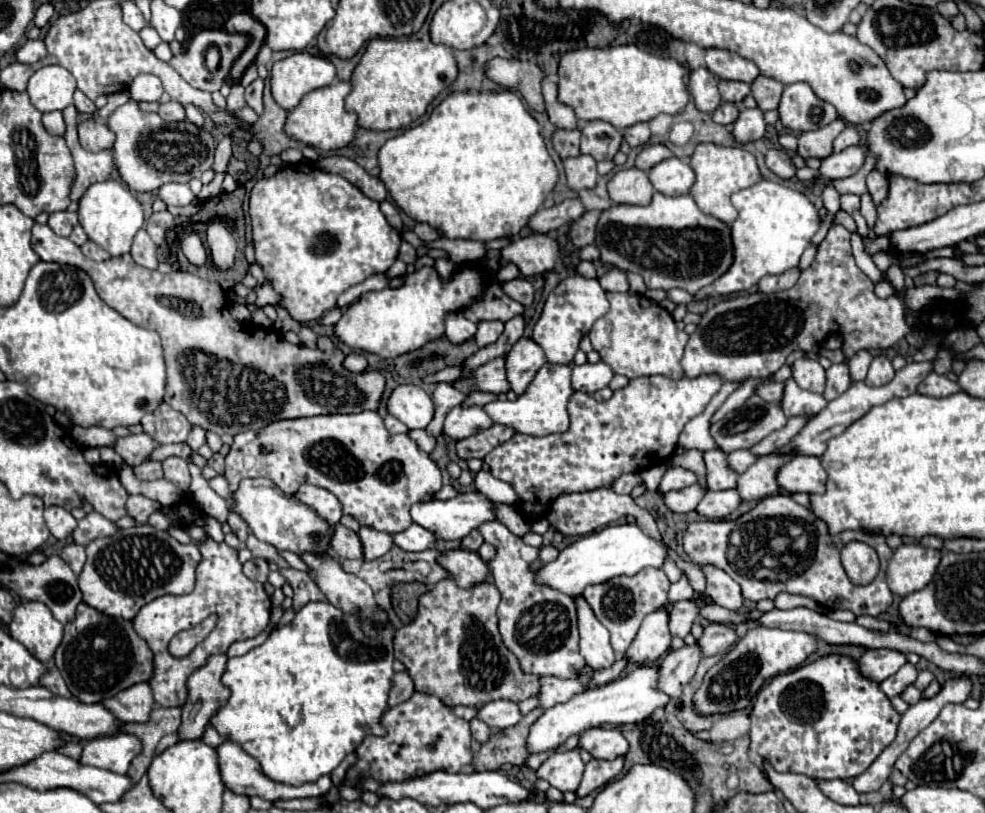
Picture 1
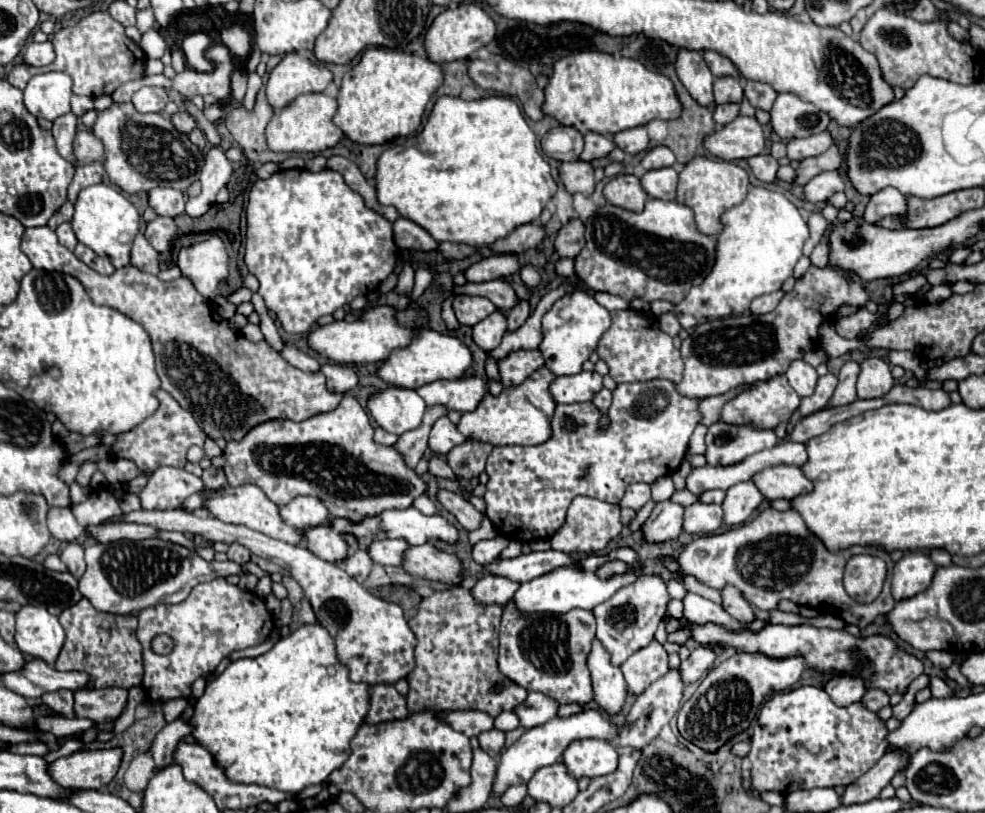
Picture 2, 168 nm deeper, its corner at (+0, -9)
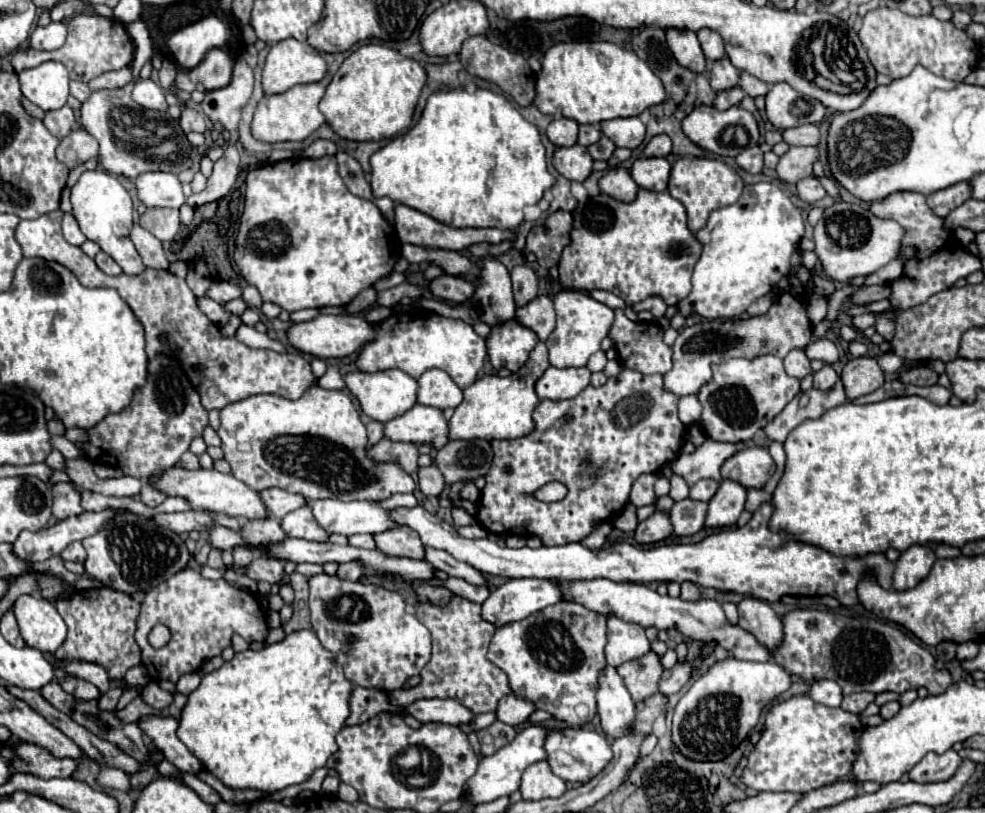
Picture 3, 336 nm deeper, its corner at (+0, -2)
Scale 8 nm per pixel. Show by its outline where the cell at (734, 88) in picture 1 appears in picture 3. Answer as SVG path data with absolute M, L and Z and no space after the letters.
M728 57L714 61L714 67L710 71L710 85L714 91L726 91L730 87L736 87L738 81L740 81L740 71L730 63Z

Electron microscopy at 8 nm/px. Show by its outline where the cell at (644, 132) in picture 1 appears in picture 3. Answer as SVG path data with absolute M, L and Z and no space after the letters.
M638 117L630 119L610 119L600 123L602 135L614 141L616 147L626 147L626 149L636 149L644 141L646 127Z

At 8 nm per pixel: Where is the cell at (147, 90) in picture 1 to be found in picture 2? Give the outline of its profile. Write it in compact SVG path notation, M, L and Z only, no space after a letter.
M144 86L132 96L132 104L138 112L162 112L168 102L168 92L158 86Z

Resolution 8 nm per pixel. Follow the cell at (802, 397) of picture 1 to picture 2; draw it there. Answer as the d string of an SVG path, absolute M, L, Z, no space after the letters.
M776 376L766 382L756 382L750 392L740 394L732 402L724 404L722 408L722 420L724 422L754 422L754 426L766 426L766 428L776 428L780 422L788 420L796 410L800 408L800 396L792 390L788 380L784 376Z

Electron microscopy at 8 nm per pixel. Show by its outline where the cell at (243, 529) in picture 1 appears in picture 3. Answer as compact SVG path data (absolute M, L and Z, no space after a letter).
M246 547L234 549L234 565L238 569L246 569L252 563L252 559L254 559L254 553L250 549L246 549Z

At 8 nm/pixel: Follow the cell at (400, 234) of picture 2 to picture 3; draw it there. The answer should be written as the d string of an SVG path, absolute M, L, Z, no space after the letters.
M396 205L396 233L402 243L412 243L420 247L434 247L434 249L450 249L450 251L464 251L466 247L474 243L500 243L502 239L516 239L514 231L502 231L502 229L456 229L450 225L444 225L436 219L432 219L426 213L420 213L406 205Z

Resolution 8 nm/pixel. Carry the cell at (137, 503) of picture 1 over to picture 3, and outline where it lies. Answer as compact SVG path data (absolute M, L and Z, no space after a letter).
M144 483L144 485L142 485L142 491L140 491L140 499L142 499L148 507L156 507L156 505L160 505L160 503L166 499L166 495L164 495L162 491L158 491L154 485Z

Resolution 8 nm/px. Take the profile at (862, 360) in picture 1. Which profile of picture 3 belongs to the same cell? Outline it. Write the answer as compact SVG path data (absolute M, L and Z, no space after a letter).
M838 381L830 391L814 393L814 389L798 393L766 427L764 433L770 441L784 441L788 433L806 419L818 419L824 411L842 405L846 399L844 387Z

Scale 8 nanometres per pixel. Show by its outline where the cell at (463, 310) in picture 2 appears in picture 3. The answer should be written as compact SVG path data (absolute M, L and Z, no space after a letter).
M442 273L440 277L430 281L430 291L434 297L440 297L444 301L462 303L474 293L474 285L470 281L464 281L464 277L460 275Z

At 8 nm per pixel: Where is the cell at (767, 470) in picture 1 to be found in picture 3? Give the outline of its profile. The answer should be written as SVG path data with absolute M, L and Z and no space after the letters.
M722 481L714 499L708 501L706 527L730 527L744 511L746 489L734 481Z

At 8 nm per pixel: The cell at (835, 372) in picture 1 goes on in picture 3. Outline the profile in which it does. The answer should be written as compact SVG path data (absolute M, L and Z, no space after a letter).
M824 365L820 371L814 373L814 389L826 391L826 389L834 387L836 381L838 381L838 375L836 375L836 371L830 365Z

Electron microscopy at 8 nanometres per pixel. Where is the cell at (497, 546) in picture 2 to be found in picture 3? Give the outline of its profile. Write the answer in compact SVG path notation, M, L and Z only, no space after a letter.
M474 523L474 525L466 525L466 527L458 527L458 533L460 533L462 537L468 537L468 539L488 537L488 531L486 531L482 525L478 525L478 523Z

